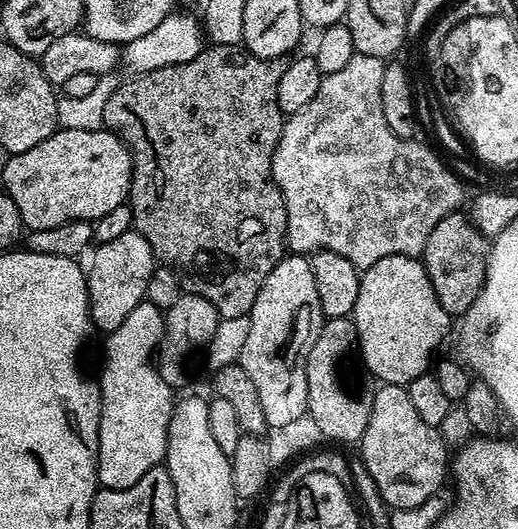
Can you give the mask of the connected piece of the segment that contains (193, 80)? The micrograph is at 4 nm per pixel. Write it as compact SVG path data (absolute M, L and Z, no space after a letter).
M206 45L192 61L134 75L127 83L119 82L104 105L102 121L105 130L114 132L125 143L134 166L128 196L128 206L134 218L133 230L141 233L144 241L148 241L148 245L154 250L155 256L177 273L183 288L191 295L199 295L212 301L216 313L222 319L249 316L256 301L256 293L260 293L260 285L264 285L268 273L272 273L272 269L287 250L286 206L272 173L274 146L278 144L284 122L284 116L276 101L276 85L280 85L280 73L284 73L285 68L286 63L282 59L261 59L238 47Z

